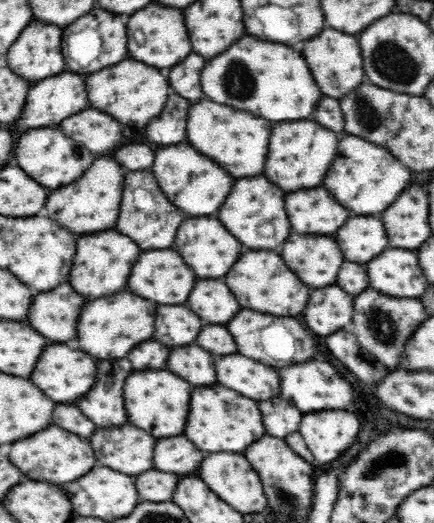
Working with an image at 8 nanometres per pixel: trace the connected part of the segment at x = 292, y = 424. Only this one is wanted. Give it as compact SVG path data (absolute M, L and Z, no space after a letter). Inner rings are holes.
M280 399L264 401L260 403L260 411L262 411L262 419L268 435L282 439L299 432L298 425L302 421L302 413L296 407L288 405L286 401L280 401Z

